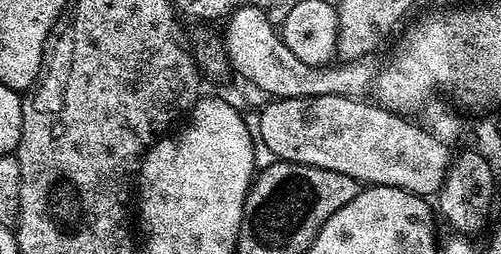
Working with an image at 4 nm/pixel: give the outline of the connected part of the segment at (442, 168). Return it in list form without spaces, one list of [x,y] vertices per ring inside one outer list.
[[[342,95],[323,97],[299,97],[298,99],[273,99],[261,111],[259,137],[286,163],[302,163],[319,169],[331,169],[335,173],[347,173],[358,185],[374,187],[398,187],[422,197],[436,196],[449,171],[450,144],[437,138],[424,126],[408,123],[404,114],[388,111],[376,102],[364,98],[352,99]]]

